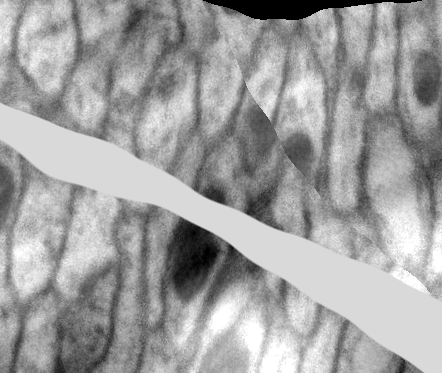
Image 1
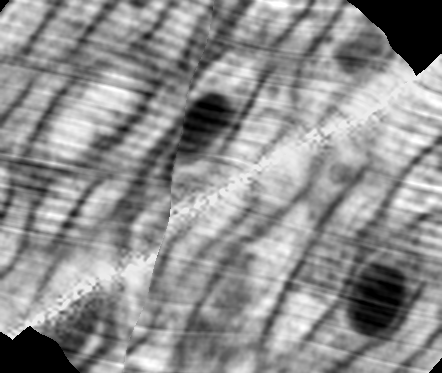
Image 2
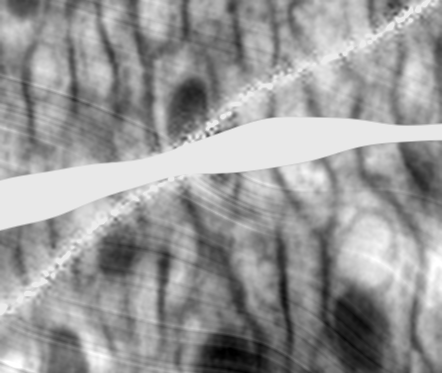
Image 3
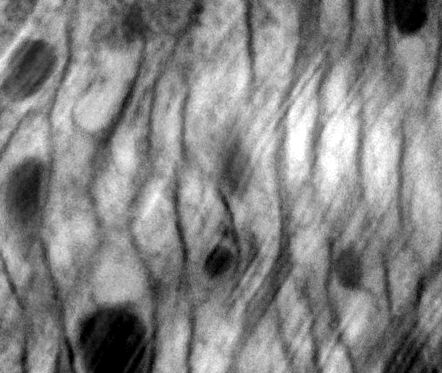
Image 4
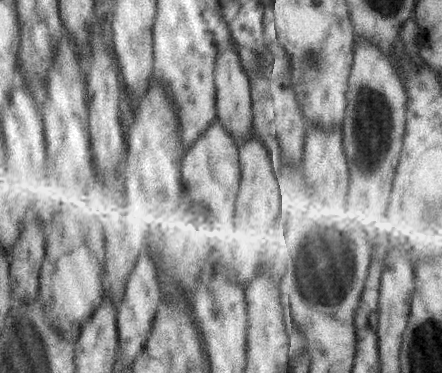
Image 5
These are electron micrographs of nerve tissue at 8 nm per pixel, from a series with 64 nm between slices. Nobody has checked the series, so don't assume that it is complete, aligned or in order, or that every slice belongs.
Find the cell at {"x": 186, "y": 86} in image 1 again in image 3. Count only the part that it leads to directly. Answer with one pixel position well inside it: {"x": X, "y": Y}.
{"x": 307, "y": 183}

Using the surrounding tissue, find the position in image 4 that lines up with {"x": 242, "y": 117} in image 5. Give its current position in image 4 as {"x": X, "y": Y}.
{"x": 160, "y": 170}

